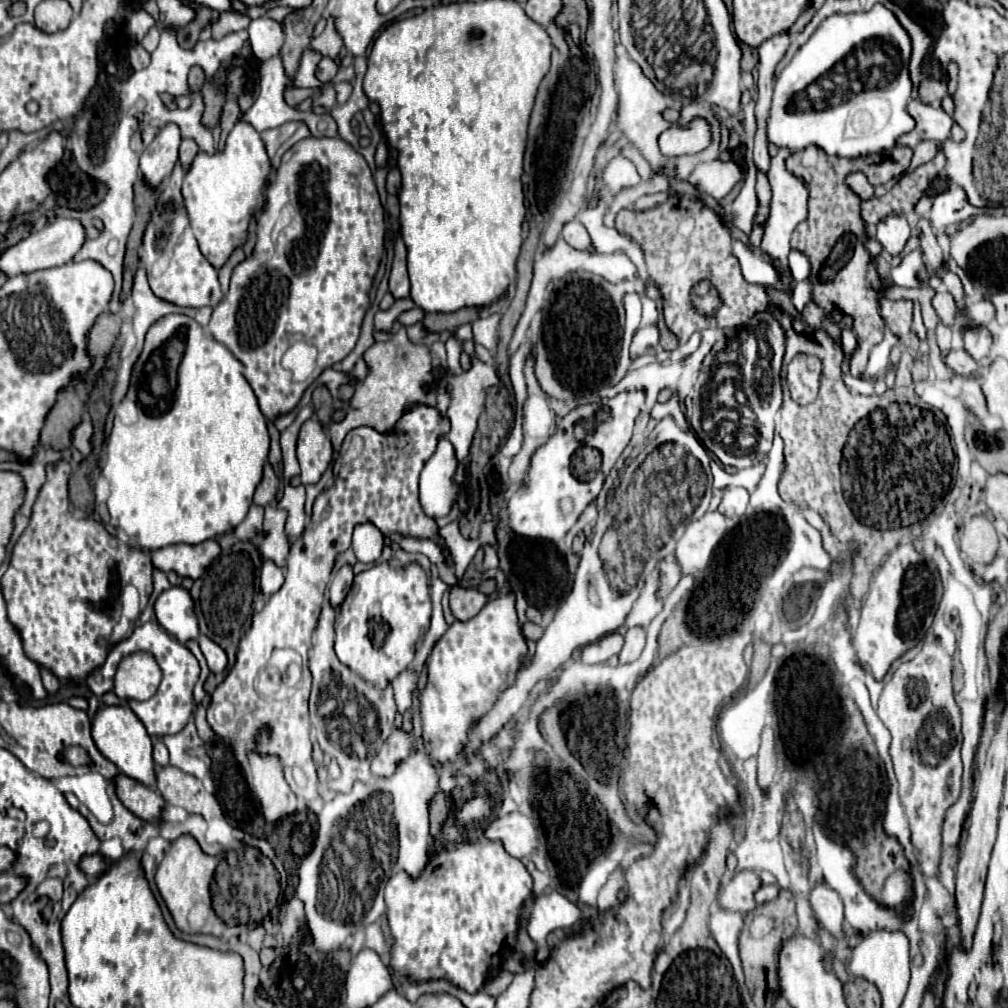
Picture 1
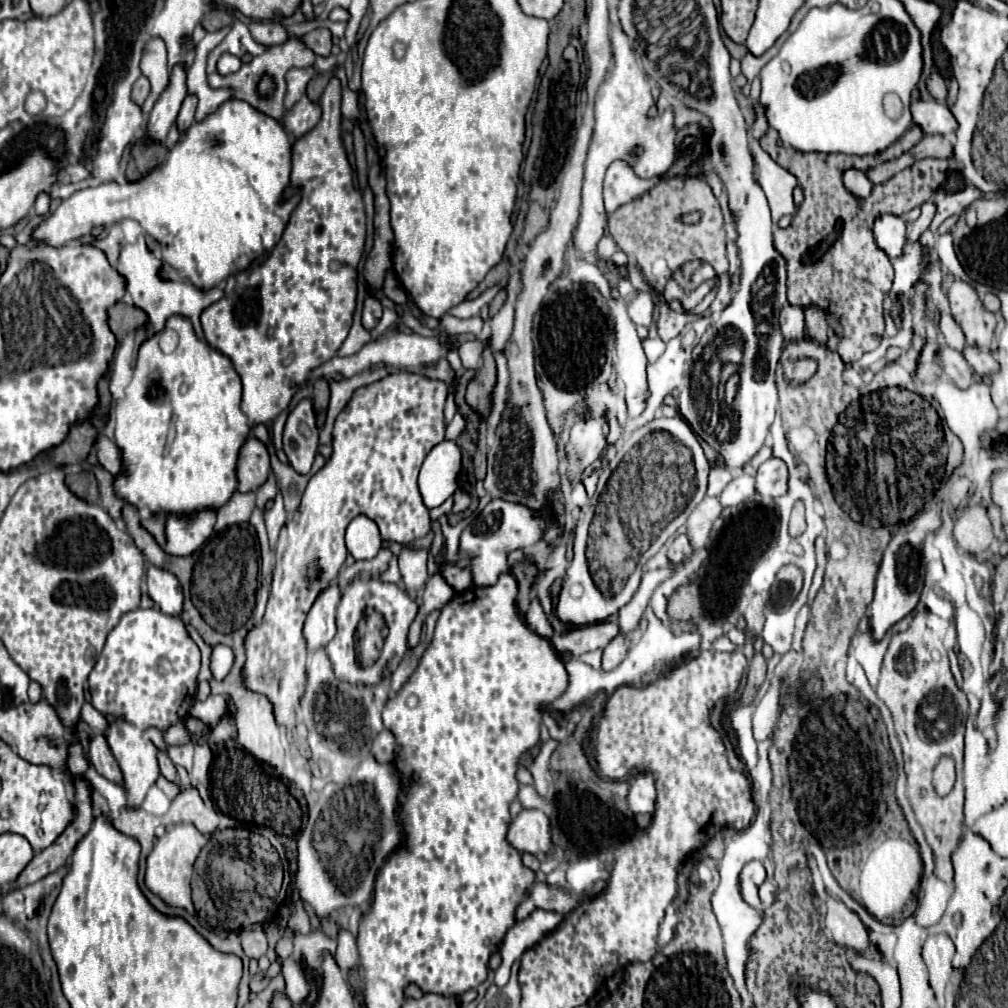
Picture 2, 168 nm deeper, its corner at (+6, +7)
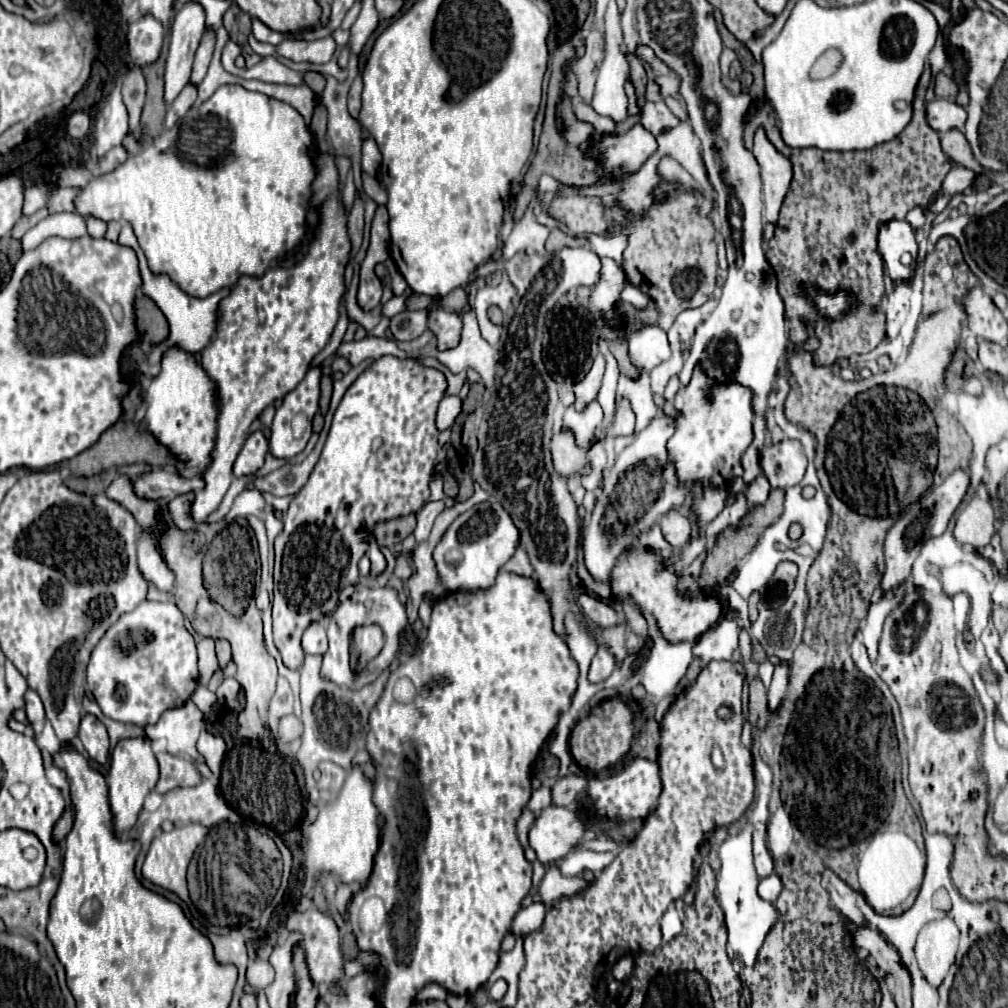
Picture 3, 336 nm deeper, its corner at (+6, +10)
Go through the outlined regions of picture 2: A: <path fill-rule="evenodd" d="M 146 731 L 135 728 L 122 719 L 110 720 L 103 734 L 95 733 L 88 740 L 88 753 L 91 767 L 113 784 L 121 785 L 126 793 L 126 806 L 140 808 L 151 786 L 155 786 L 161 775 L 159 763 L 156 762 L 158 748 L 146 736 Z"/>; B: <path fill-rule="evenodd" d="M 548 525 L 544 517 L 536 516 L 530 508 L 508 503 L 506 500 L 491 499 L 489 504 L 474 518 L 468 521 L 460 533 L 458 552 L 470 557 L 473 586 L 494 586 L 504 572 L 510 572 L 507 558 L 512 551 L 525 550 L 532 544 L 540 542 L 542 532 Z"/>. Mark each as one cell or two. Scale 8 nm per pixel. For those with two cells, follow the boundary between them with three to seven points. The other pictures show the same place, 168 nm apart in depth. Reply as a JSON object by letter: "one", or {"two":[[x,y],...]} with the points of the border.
{"A":{"two":[[103,733],[109,750],[119,766],[121,784]]},"B":"one"}

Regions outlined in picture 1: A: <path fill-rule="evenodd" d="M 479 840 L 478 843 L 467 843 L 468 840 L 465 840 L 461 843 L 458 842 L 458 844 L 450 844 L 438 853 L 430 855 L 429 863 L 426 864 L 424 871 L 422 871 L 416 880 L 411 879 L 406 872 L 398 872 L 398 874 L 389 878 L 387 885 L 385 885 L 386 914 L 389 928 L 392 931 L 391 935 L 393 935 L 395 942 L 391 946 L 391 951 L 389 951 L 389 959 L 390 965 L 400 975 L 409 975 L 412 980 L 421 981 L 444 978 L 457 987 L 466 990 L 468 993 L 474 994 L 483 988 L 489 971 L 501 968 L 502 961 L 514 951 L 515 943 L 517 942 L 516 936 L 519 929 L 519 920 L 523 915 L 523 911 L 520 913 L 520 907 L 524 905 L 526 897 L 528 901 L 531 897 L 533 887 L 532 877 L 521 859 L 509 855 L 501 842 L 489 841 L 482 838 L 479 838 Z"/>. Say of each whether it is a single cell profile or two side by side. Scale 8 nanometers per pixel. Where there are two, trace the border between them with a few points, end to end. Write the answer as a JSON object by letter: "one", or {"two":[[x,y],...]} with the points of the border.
{"A":"one"}

